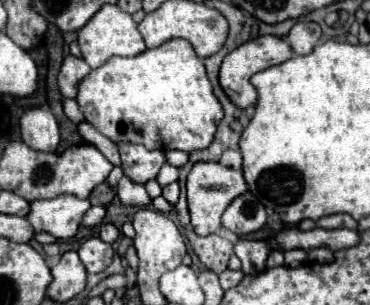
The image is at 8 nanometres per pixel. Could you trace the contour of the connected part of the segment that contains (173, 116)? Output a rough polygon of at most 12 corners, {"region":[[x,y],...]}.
{"region":[[186,39],[80,83],[110,141],[206,149],[224,117]]}

